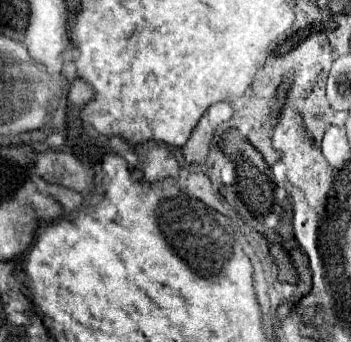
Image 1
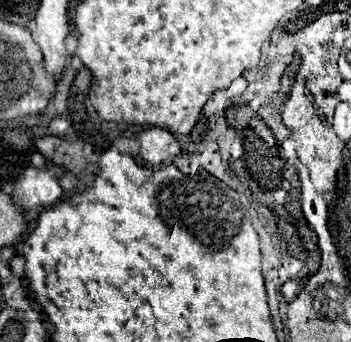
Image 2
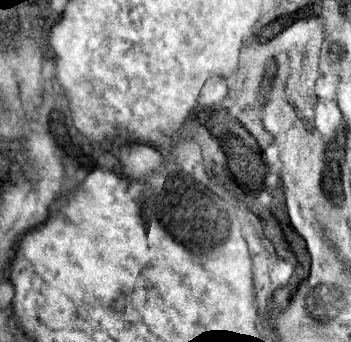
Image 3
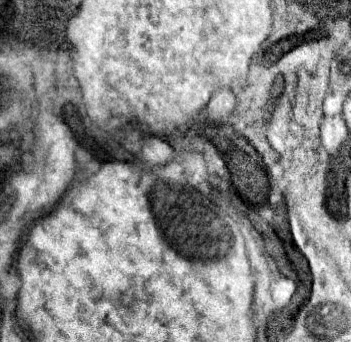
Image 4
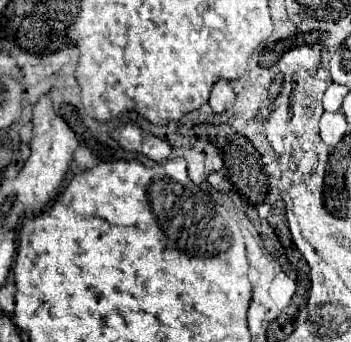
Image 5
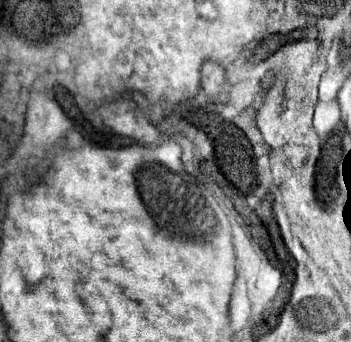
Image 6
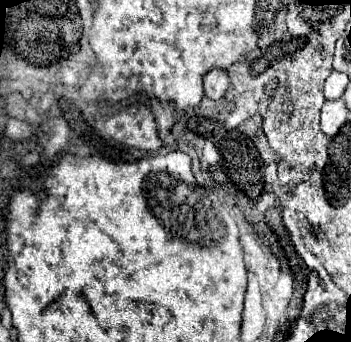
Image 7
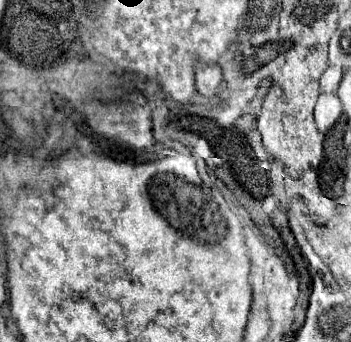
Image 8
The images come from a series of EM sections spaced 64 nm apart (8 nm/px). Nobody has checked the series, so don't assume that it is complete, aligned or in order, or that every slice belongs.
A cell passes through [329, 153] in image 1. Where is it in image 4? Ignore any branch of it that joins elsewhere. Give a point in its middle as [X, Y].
[334, 131]

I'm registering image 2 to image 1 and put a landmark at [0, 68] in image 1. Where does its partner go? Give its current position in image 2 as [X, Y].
[5, 53]

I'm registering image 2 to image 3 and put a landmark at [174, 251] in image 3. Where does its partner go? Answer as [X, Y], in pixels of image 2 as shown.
[186, 241]

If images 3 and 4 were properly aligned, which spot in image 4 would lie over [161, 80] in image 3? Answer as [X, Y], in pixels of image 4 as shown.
[177, 75]

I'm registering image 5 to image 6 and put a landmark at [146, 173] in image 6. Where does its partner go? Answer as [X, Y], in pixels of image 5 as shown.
[155, 186]

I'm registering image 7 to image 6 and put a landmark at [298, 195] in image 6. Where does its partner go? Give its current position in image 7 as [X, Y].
[308, 201]

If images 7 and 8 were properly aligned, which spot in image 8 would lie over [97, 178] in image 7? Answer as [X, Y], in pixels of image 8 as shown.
[103, 180]

